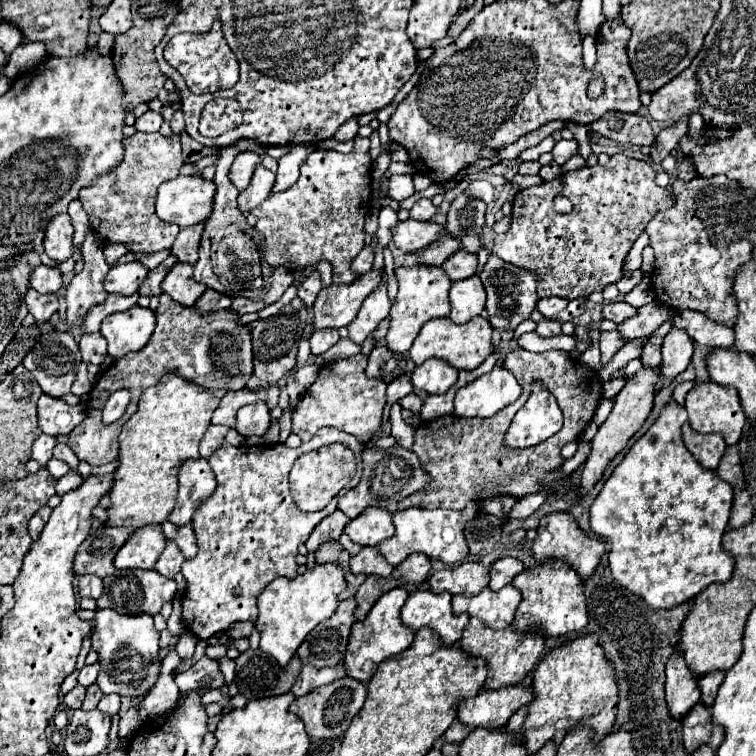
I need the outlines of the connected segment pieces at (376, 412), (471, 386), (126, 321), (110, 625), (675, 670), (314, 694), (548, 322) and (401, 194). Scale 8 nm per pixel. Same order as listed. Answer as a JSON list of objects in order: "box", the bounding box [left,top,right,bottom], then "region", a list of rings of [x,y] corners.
[{"box":[293,355,387,443],"region":[[[353,355],[347,359],[339,359],[327,363],[319,369],[317,381],[307,389],[297,407],[293,409],[293,433],[297,433],[301,441],[309,441],[317,429],[321,427],[337,427],[345,433],[355,435],[361,443],[367,443],[381,425],[381,413],[385,409],[385,389],[387,385],[379,379],[365,377],[365,355]]]},{"box":[455,365,521,417],"region":[[[495,365],[491,373],[477,377],[455,395],[455,415],[491,417],[511,405],[521,395],[521,387],[509,369]]]},{"box":[101,305,155,359],"region":[[[133,305],[129,311],[123,313],[113,313],[101,323],[101,335],[107,339],[107,351],[113,359],[143,349],[149,343],[153,329],[155,313],[139,305]]]},{"box":[91,609,159,697],"region":[[[97,609],[95,611],[95,629],[91,633],[91,645],[99,655],[101,673],[97,677],[97,685],[103,693],[119,693],[127,697],[137,697],[149,691],[157,675],[159,667],[159,633],[153,627],[151,615],[119,615],[113,609]]]},{"box":[665,649,701,719],"region":[[[675,649],[675,653],[667,659],[665,675],[667,675],[665,701],[667,701],[669,713],[671,717],[681,719],[683,713],[687,713],[693,705],[699,703],[701,693],[697,687],[697,679],[687,669],[683,653],[679,653],[679,649]]]},{"box":[289,677,367,739],"region":[[[343,677],[343,679],[337,679],[329,685],[325,685],[325,687],[317,687],[303,697],[297,697],[289,707],[289,713],[295,713],[297,717],[303,719],[305,731],[309,733],[309,737],[313,737],[313,739],[335,739],[335,737],[345,735],[351,719],[361,711],[365,697],[367,697],[367,685],[365,683],[355,681],[353,677]]]},{"box":[535,319,561,337],"region":[[[541,319],[541,321],[537,323],[535,333],[541,335],[541,337],[559,335],[559,333],[561,333],[561,323],[559,323],[559,321],[553,321],[553,319]]]},{"box":[387,175,413,201],"region":[[[411,175],[389,177],[387,195],[389,195],[391,199],[397,199],[397,201],[403,201],[403,199],[411,197],[411,195],[413,195],[413,181],[411,181]]]}]

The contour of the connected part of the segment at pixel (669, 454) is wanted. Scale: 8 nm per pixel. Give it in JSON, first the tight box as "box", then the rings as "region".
{"box":[591,397,733,609],"region":[[[671,397],[657,421],[631,445],[625,459],[613,469],[591,505],[591,531],[611,543],[611,575],[629,593],[643,597],[653,609],[671,609],[681,605],[683,601],[699,595],[707,585],[727,581],[733,573],[733,559],[721,547],[721,537],[733,505],[733,489],[729,483],[721,481],[715,471],[703,469],[687,451],[681,435],[685,421],[685,407]]]}

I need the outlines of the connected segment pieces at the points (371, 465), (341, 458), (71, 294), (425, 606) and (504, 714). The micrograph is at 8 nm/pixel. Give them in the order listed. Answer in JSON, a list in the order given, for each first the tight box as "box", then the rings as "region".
[{"box":[339,445,429,519],"region":[[[399,445],[389,449],[365,449],[363,451],[363,475],[357,487],[349,489],[345,495],[339,497],[339,511],[343,511],[349,519],[357,517],[365,507],[383,507],[393,509],[401,499],[421,491],[427,487],[429,475],[423,471],[419,457],[411,449],[403,449]]]},{"box":[289,443,355,511],"region":[[[341,443],[325,445],[317,451],[301,455],[289,473],[289,485],[293,501],[301,511],[319,511],[323,509],[355,475],[355,457],[353,451]]]},{"box":[65,237,109,325],"region":[[[85,237],[81,245],[83,271],[73,277],[67,287],[67,317],[65,325],[77,325],[91,311],[93,305],[99,305],[107,299],[103,289],[105,275],[109,265],[103,257],[103,243],[97,237]]]},{"box":[401,591,469,645],"region":[[[417,591],[409,595],[403,605],[401,621],[413,631],[429,627],[439,635],[443,645],[453,645],[461,639],[461,633],[469,623],[469,615],[453,615],[451,593],[435,595],[431,591]]]},{"box":[459,687,531,729],"region":[[[501,687],[497,691],[481,691],[473,699],[465,699],[459,705],[459,723],[477,729],[503,729],[509,717],[523,705],[531,703],[531,687]]]}]

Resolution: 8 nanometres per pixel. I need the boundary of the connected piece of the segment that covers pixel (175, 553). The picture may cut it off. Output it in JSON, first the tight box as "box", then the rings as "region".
{"box":[155,541,185,577],"region":[[[167,541],[165,551],[159,555],[157,563],[155,563],[155,571],[161,573],[163,577],[175,577],[181,571],[181,563],[185,561],[185,557],[181,555],[179,547],[173,541]]]}

